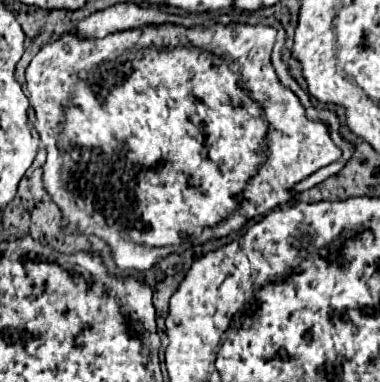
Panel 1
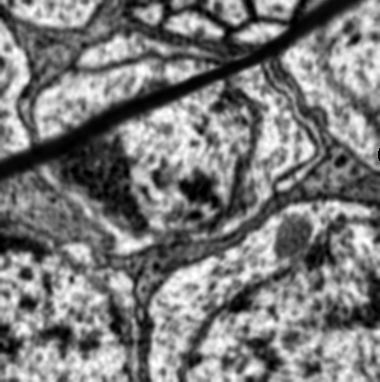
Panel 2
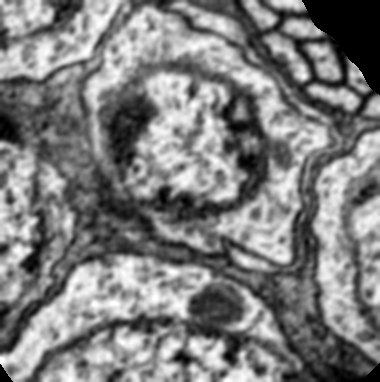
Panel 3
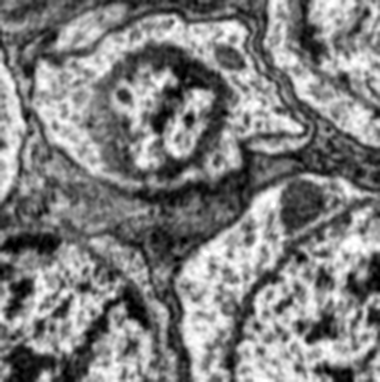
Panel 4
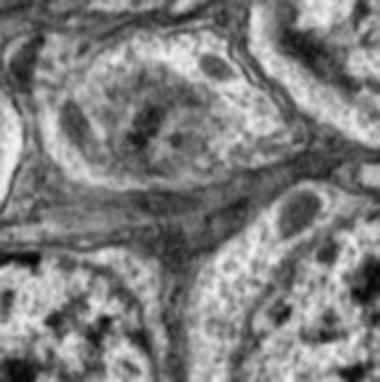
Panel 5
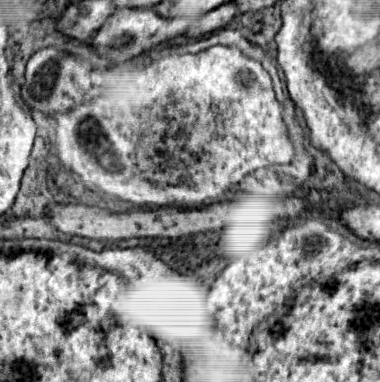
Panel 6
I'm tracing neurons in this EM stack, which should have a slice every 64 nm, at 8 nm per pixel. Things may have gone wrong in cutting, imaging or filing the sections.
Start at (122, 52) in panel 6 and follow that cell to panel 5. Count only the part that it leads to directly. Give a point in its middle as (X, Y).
(113, 0)

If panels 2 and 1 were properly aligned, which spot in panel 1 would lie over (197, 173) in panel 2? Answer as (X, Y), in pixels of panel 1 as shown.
(196, 178)

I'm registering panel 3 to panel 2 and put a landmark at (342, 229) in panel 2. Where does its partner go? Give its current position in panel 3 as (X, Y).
(261, 343)

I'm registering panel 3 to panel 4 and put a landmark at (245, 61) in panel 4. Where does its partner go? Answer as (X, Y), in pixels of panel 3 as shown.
(294, 167)

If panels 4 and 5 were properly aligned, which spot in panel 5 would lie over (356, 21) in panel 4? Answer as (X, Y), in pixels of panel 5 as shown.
(353, 18)

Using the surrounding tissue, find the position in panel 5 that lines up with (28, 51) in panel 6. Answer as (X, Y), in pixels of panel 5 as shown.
(0, 41)

